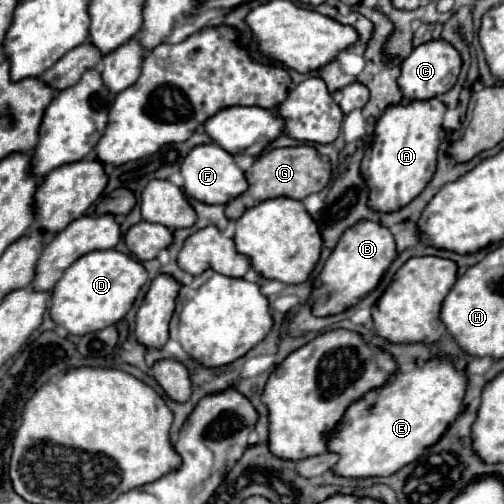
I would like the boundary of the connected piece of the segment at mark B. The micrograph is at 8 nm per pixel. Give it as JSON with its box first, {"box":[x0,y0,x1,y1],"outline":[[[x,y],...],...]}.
{"box":[310,219,396,317],"outline":[[[362,219],[362,223],[356,223],[354,227],[346,229],[334,253],[328,257],[320,277],[316,279],[316,289],[310,297],[312,313],[324,317],[354,307],[364,295],[376,289],[376,285],[380,283],[382,275],[386,273],[386,269],[394,259],[396,259],[396,243],[388,227]]]}

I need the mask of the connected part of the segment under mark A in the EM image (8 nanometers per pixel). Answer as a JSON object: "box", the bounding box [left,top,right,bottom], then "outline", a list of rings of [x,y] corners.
{"box":[362,99,446,211],"outline":[[[438,99],[402,101],[388,107],[376,123],[376,137],[362,159],[362,177],[370,189],[368,205],[378,211],[398,211],[428,185],[436,171],[438,147],[446,137],[442,119],[446,105]]]}

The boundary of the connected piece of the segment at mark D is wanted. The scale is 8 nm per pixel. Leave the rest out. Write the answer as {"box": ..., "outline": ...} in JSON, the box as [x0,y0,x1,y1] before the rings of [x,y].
{"box":[50,249,148,335],"outline":[[[116,249],[90,251],[72,263],[62,279],[52,291],[50,317],[56,325],[62,325],[72,335],[86,335],[90,331],[100,331],[124,319],[130,311],[140,287],[148,281],[148,271],[144,265],[130,255]]]}

